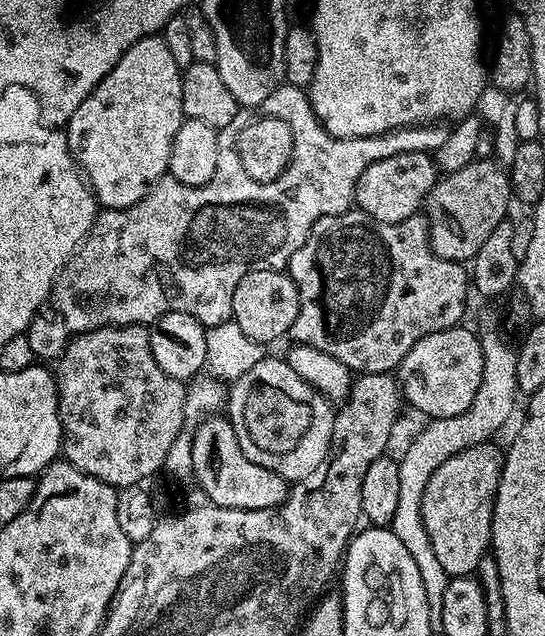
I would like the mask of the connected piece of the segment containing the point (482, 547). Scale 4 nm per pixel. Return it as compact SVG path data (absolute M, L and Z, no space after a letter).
M492 441L466 447L446 459L446 463L430 475L426 491L422 491L422 523L426 523L426 535L430 535L434 556L442 562L449 578L473 576L478 563L489 552L504 455L505 450Z

